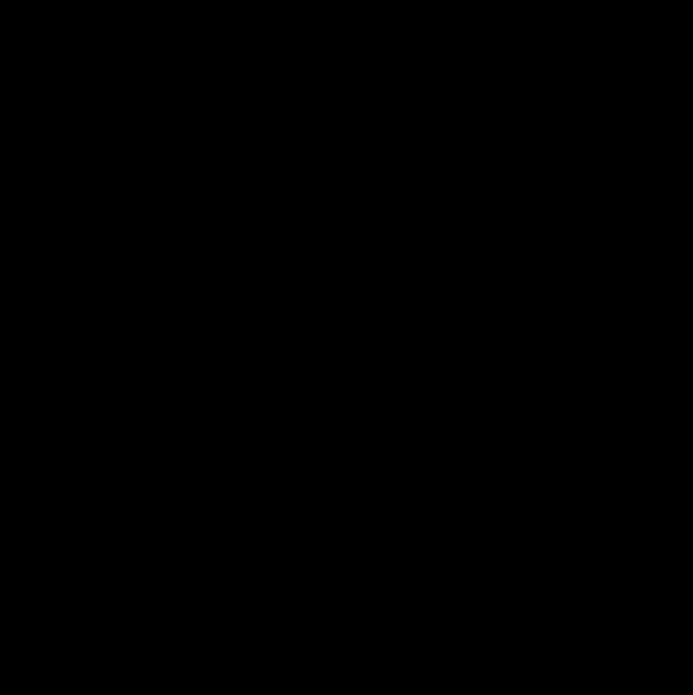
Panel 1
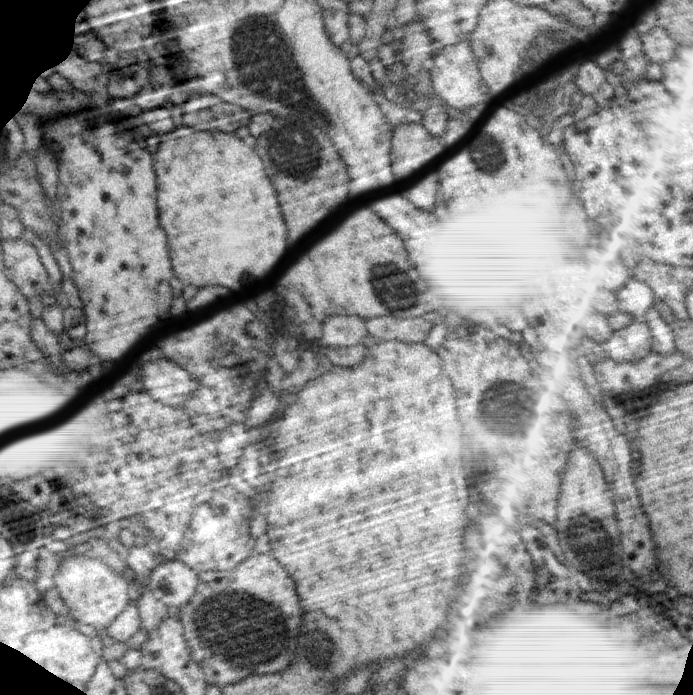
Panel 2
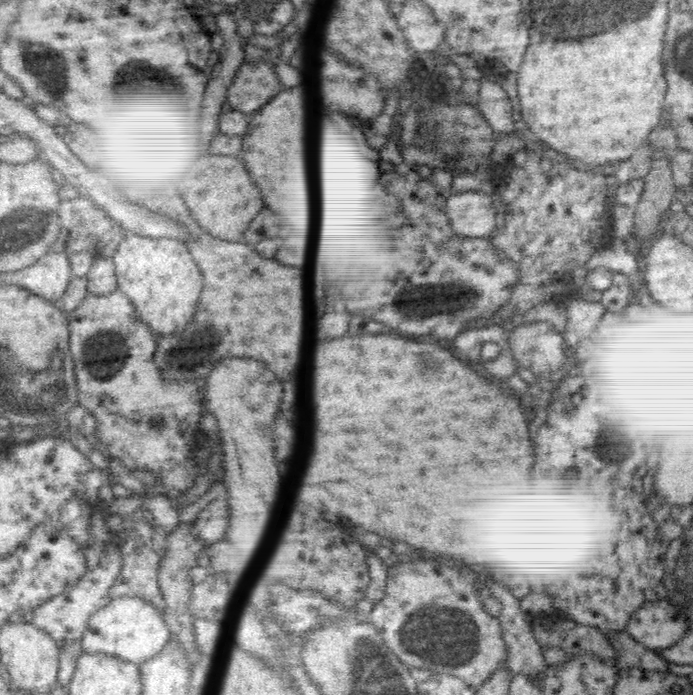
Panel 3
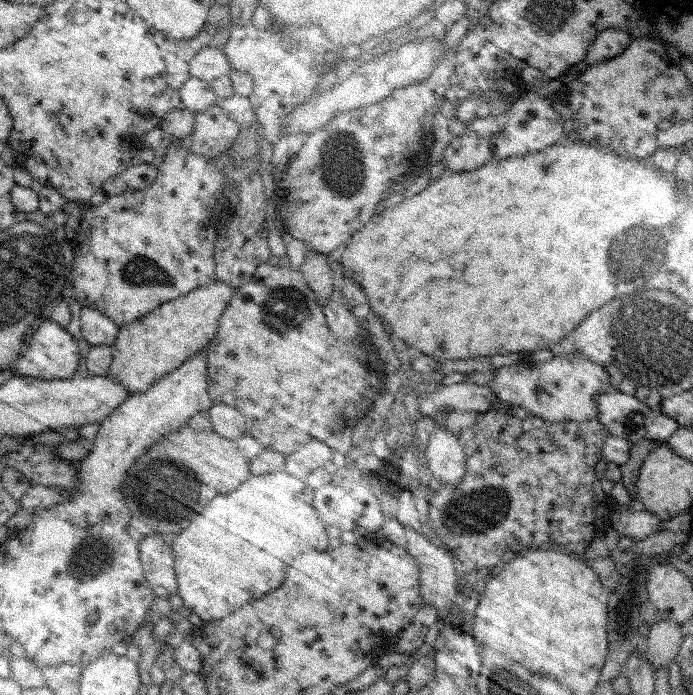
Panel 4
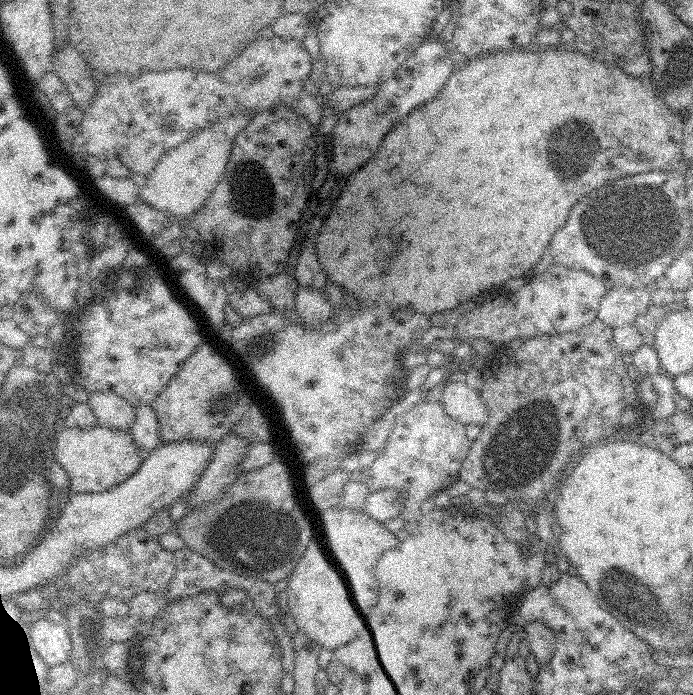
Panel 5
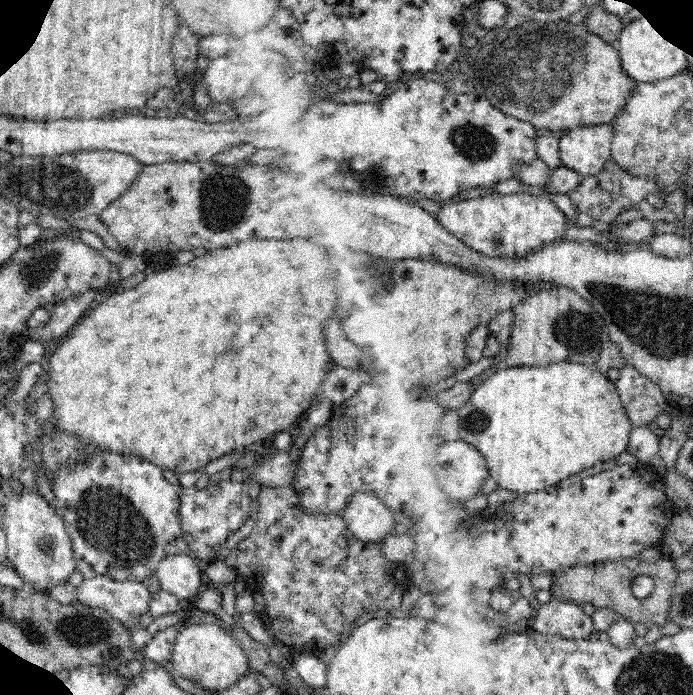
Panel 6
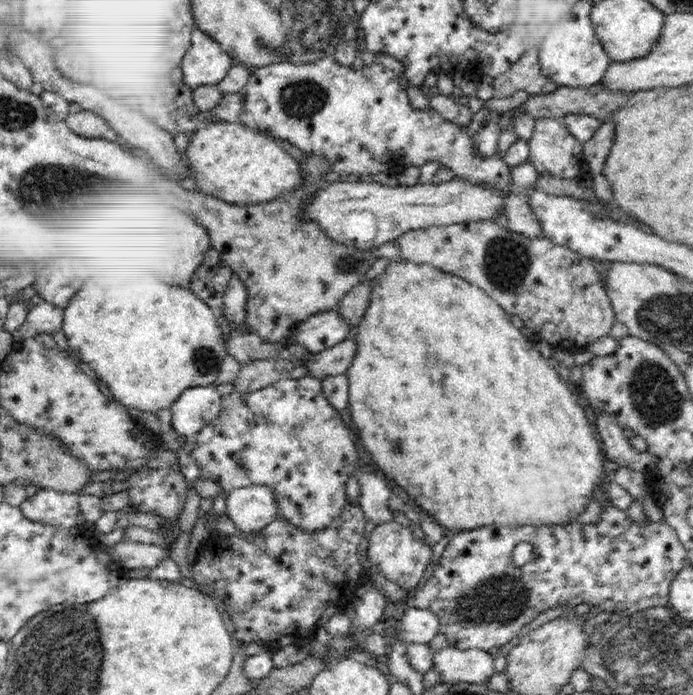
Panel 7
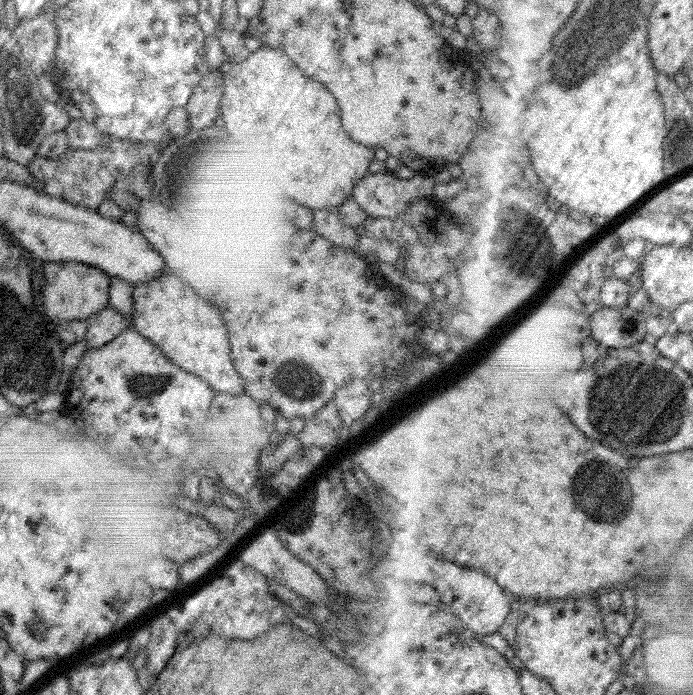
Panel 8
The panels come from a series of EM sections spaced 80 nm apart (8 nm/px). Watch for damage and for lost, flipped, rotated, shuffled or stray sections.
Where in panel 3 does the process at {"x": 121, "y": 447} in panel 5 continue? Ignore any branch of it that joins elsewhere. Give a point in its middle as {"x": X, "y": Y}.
{"x": 48, "y": 278}

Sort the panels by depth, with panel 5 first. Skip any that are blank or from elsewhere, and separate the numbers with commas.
5, 8, 4, 2, 6, 7, 3

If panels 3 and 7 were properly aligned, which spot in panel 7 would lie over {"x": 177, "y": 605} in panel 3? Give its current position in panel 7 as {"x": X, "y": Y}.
{"x": 552, "y": 104}

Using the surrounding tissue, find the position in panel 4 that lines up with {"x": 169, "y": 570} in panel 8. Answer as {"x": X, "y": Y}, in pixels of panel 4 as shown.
{"x": 201, "y": 99}

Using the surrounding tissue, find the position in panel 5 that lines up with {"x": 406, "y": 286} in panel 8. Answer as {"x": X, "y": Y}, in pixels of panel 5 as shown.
{"x": 390, "y": 415}

